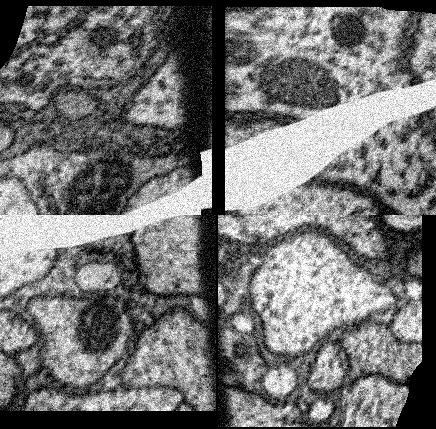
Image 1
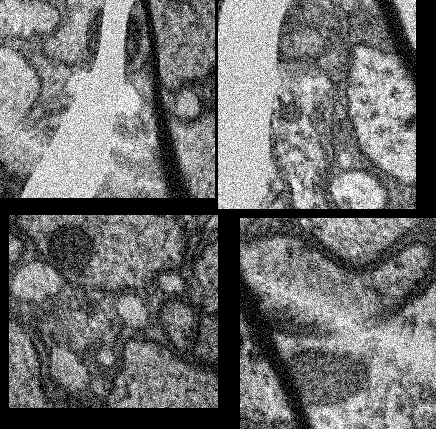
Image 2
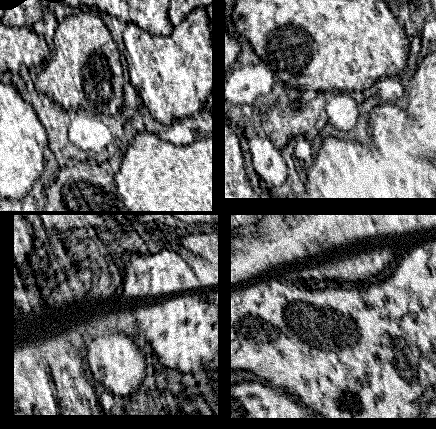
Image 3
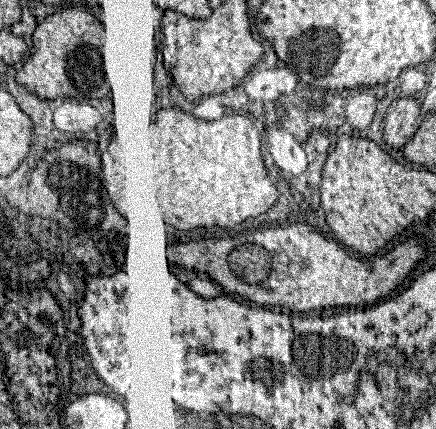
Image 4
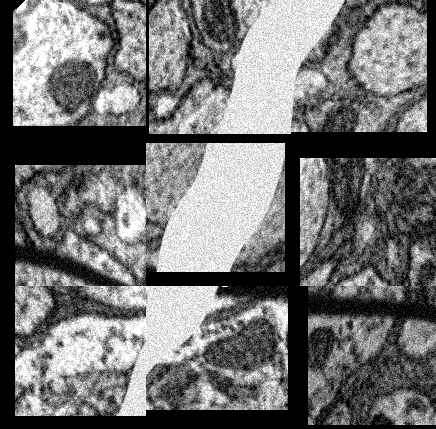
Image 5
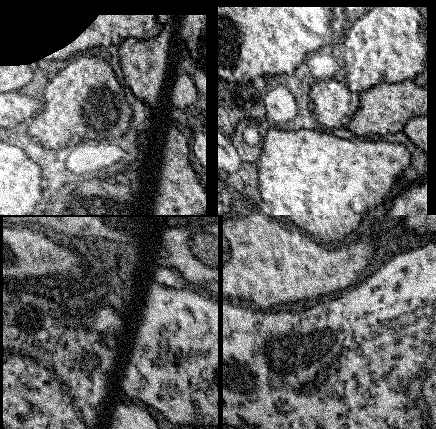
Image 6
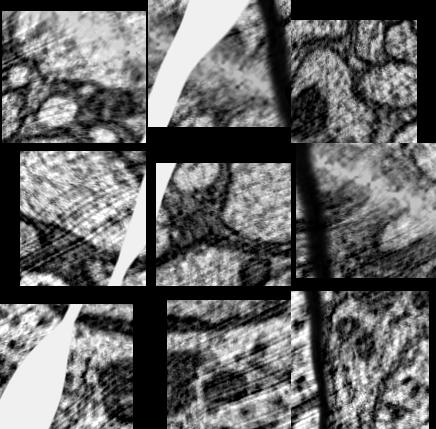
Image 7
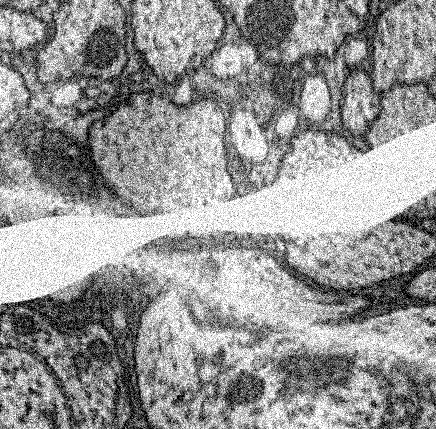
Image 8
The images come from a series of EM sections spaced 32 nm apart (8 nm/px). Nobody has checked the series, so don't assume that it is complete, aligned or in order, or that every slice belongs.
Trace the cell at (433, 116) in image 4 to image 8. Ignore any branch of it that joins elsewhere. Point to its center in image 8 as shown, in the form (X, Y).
(403, 116)

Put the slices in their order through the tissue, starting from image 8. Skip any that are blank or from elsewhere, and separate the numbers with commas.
8, 7, 6, 5, 4, 3, 2, 1

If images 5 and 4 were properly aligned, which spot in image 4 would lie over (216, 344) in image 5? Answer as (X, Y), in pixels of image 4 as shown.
(346, 342)

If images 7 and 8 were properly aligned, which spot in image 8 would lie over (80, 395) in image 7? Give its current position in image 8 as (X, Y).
(382, 371)

